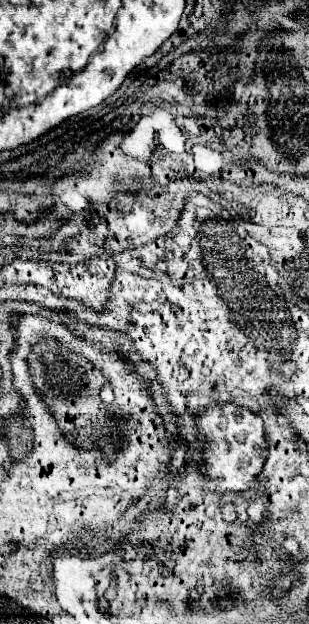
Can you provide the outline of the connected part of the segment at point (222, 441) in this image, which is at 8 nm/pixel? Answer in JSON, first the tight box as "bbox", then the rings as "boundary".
{"bbox":[198,403,264,495],"boundary":[[[226,403],[222,407],[208,407],[198,413],[200,415],[200,437],[204,439],[204,465],[202,471],[208,479],[204,489],[214,491],[218,495],[226,493],[242,493],[252,487],[254,475],[260,473],[264,463],[264,437],[262,437],[262,419],[252,411],[238,407],[234,403]]]}

